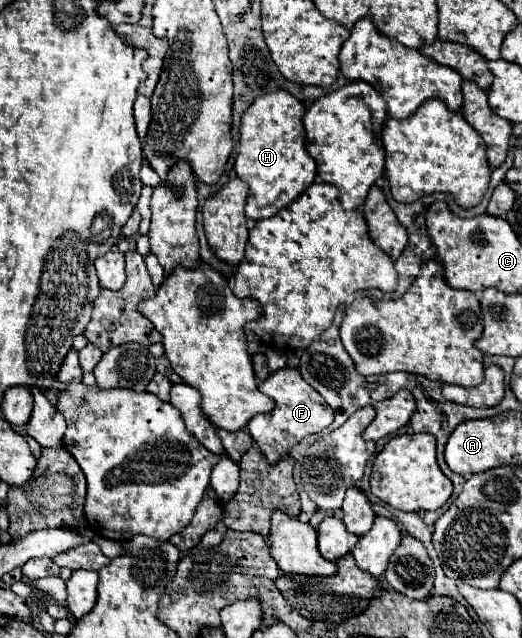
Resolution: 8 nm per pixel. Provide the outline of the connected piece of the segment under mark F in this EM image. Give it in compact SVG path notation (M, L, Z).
M283 368L273 372L265 382L261 382L259 390L273 398L275 408L267 414L257 414L255 418L251 418L251 422L247 424L247 430L253 438L253 442L257 444L257 448L263 452L263 456L267 458L267 462L279 462L279 458L283 458L301 438L313 434L313 432L321 432L327 426L331 426L333 422L333 410L323 402L323 398L301 378L299 370L293 368Z

